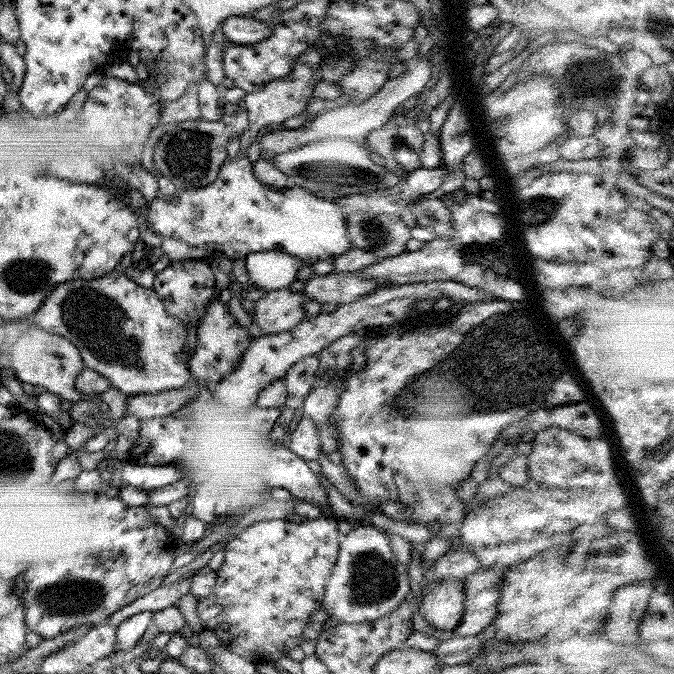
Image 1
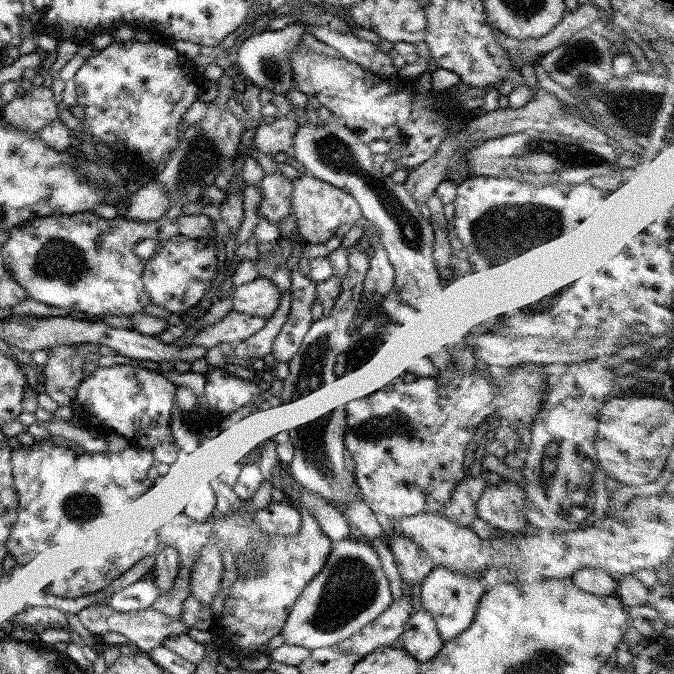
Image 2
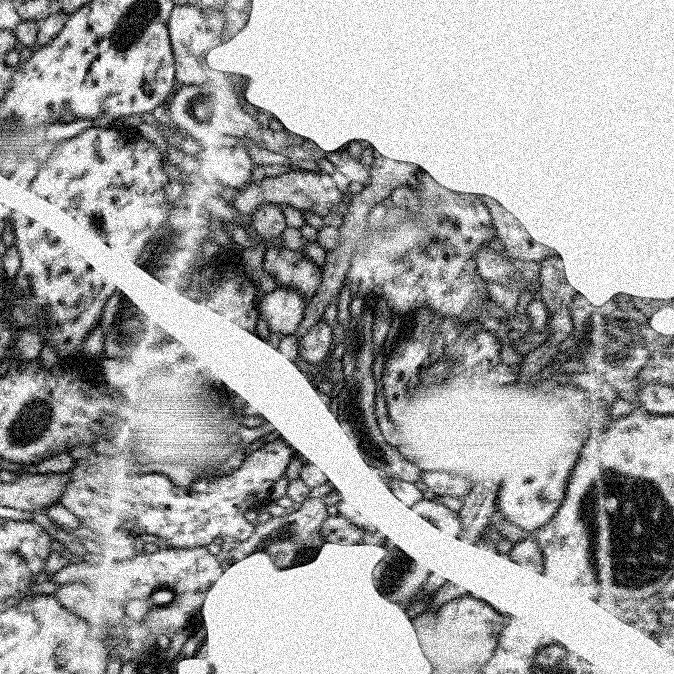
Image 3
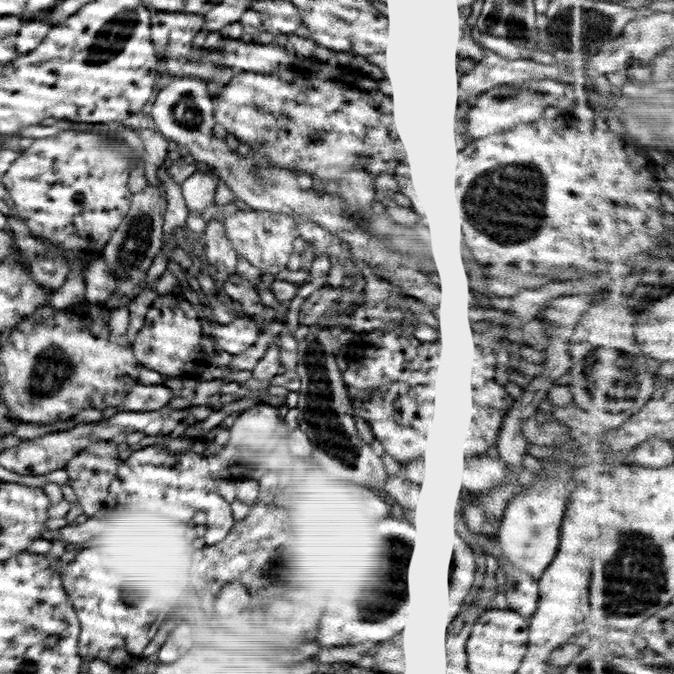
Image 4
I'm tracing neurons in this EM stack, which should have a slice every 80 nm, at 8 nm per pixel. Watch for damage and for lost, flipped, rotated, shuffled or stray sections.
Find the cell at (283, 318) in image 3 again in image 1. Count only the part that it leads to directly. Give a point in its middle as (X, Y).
(278, 312)

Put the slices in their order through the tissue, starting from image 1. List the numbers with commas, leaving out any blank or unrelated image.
1, 2, 4, 3

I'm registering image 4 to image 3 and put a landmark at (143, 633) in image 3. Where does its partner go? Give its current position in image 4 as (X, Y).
(114, 624)

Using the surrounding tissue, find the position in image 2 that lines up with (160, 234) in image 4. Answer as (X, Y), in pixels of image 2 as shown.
(216, 178)

